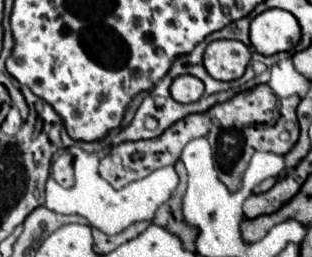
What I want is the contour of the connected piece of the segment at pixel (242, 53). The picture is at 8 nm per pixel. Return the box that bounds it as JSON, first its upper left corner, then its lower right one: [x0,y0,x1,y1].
[205,40,251,80]

